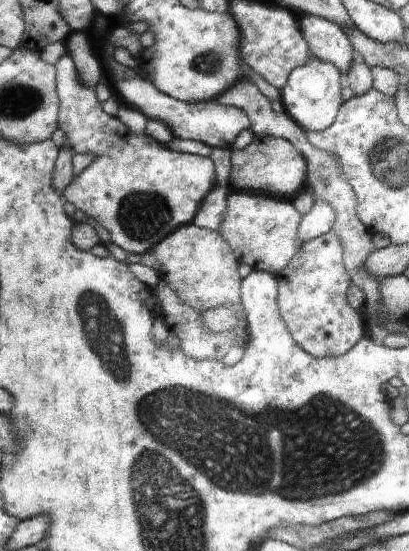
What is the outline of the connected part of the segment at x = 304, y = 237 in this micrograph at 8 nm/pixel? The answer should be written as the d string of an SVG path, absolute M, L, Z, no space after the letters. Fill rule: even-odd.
M316 198L312 209L303 215L302 226L299 228L299 239L302 243L314 241L331 231L335 221L335 213L326 199Z

